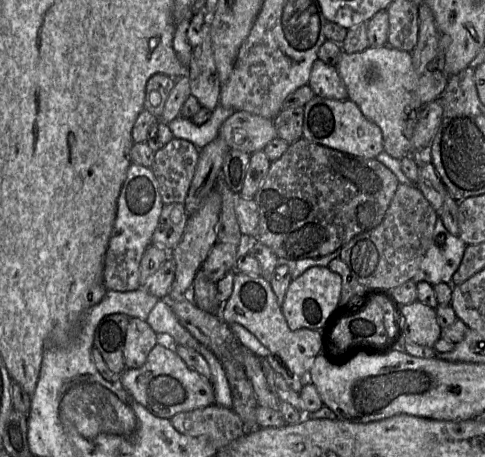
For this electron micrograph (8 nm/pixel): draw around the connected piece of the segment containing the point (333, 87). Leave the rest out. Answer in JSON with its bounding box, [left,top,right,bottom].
[307,59,348,100]

